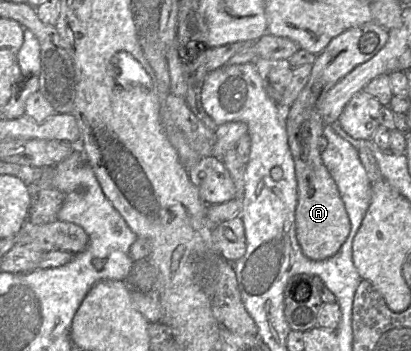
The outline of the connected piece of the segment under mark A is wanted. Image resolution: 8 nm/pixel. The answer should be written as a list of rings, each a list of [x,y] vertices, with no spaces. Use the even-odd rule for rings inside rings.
[[[374,22],[349,28],[334,37],[316,56],[307,83],[284,114],[288,145],[297,179],[296,237],[303,254],[311,260],[321,261],[335,255],[350,232],[350,220],[344,202],[318,149],[324,127],[320,105],[327,92],[341,78],[357,65],[374,57],[385,46],[388,38],[388,31]]]

